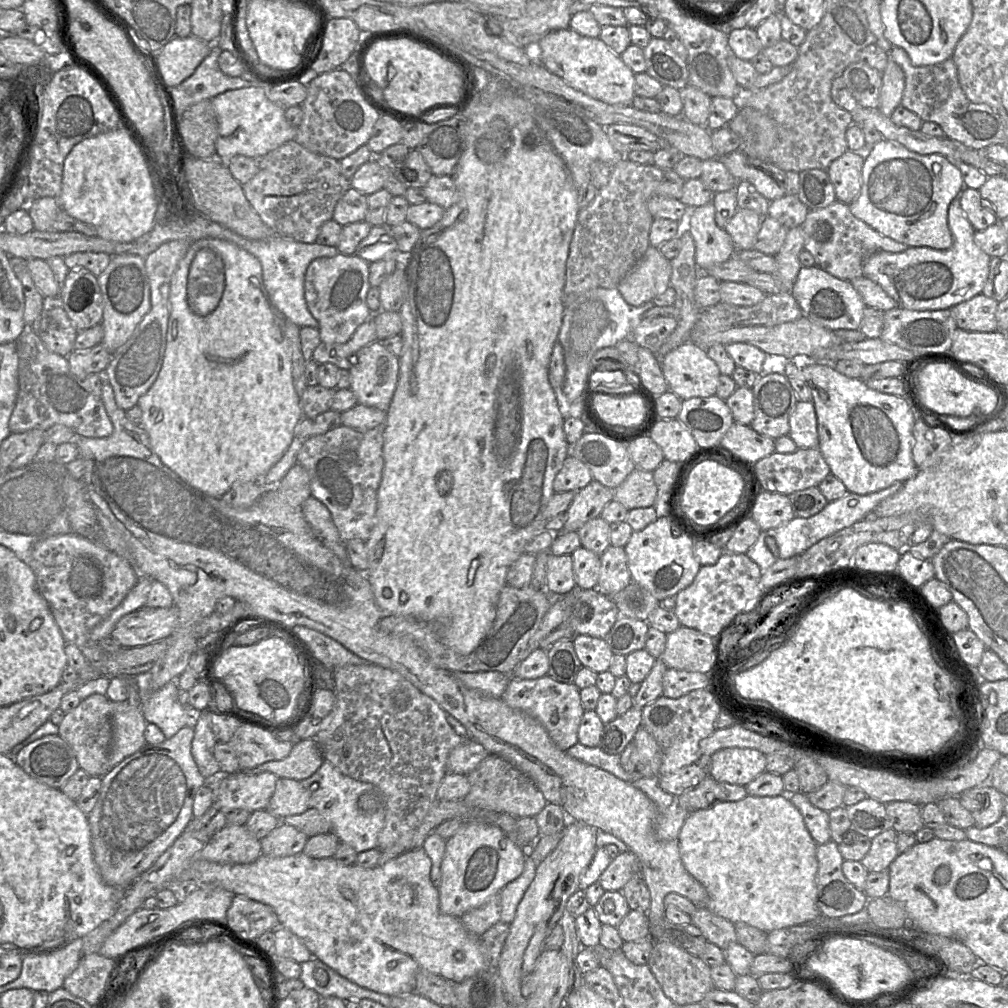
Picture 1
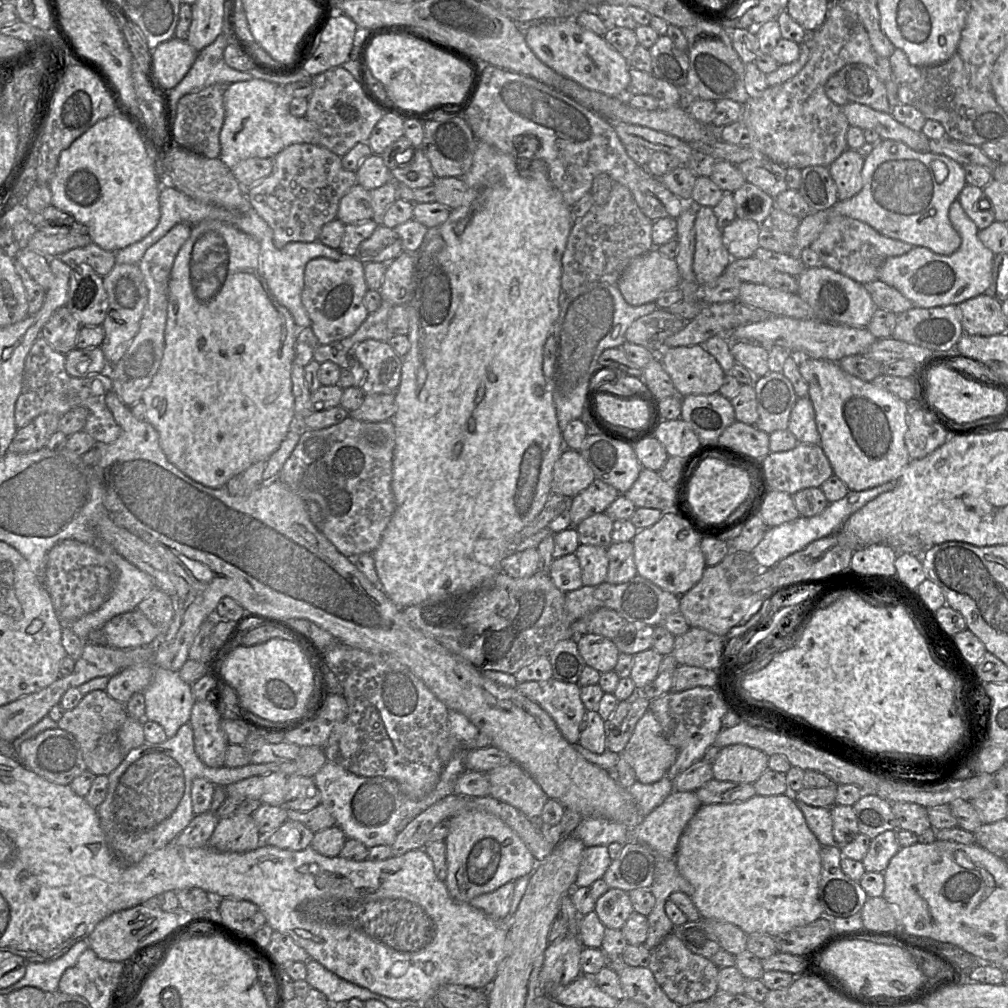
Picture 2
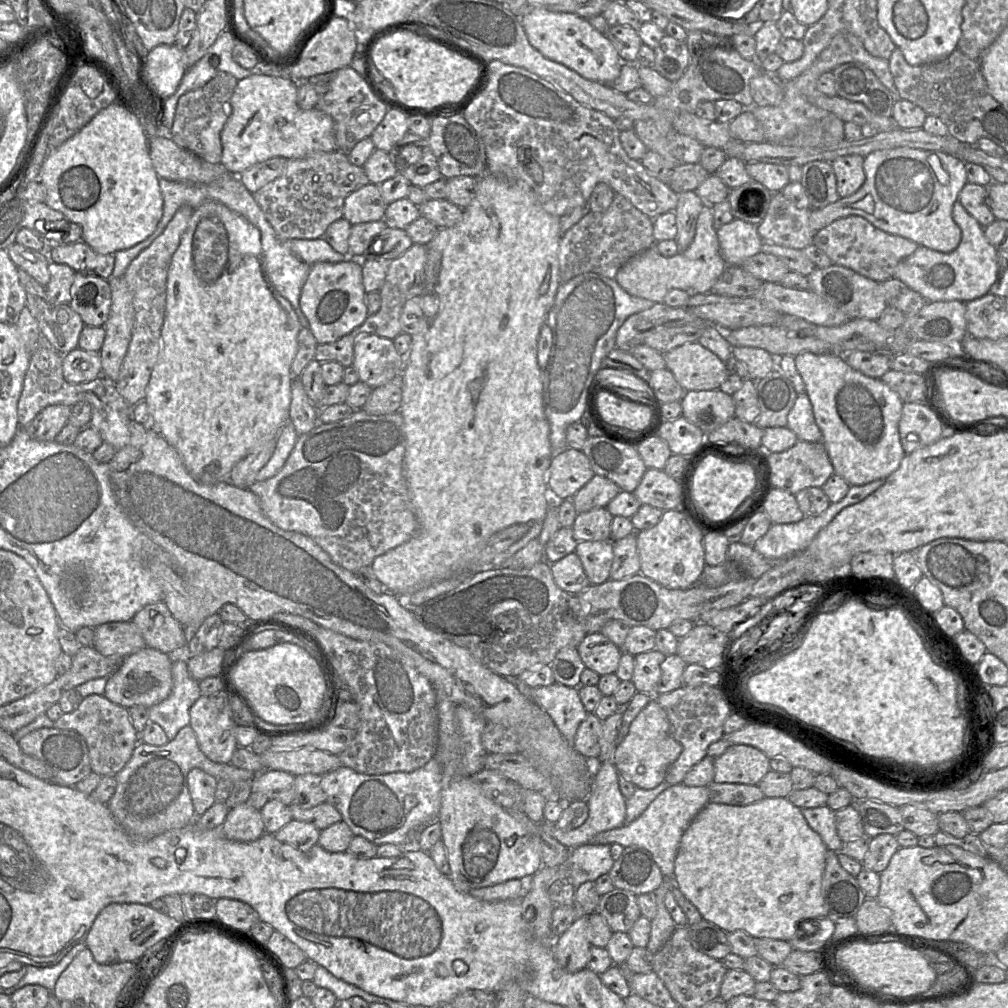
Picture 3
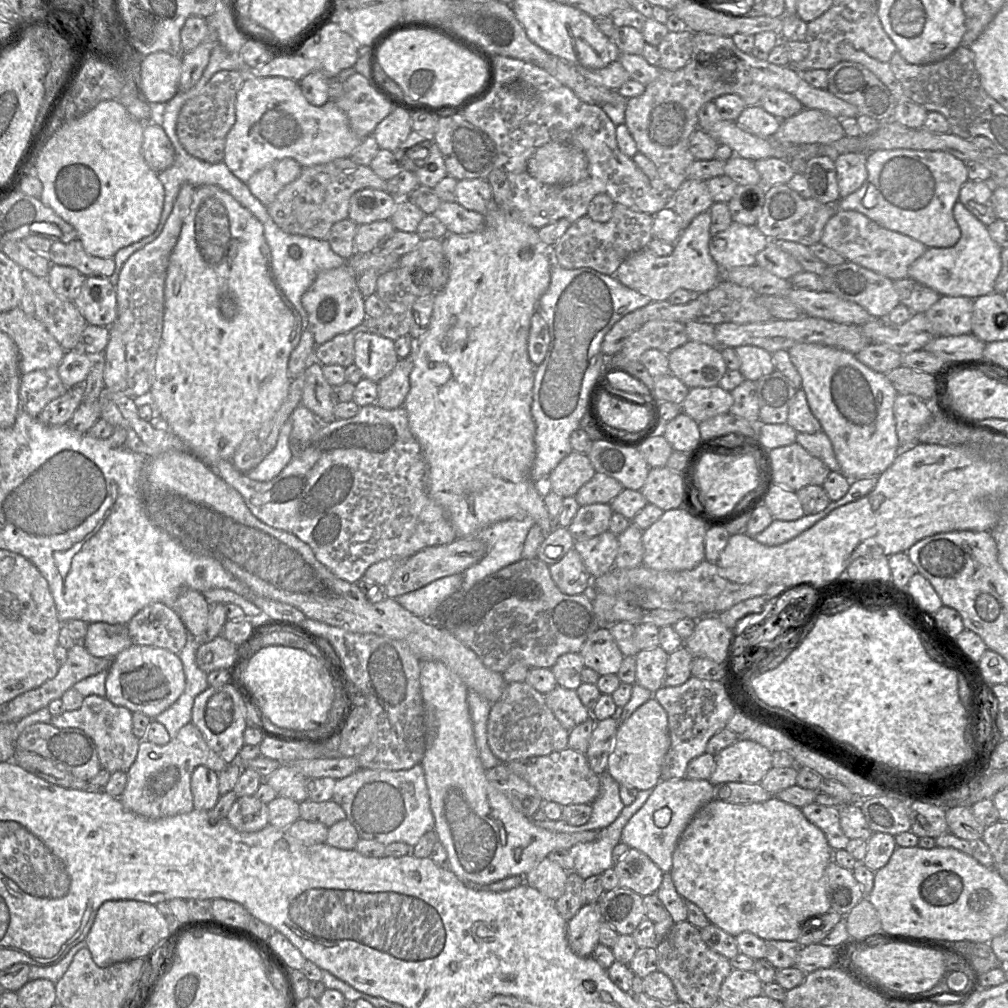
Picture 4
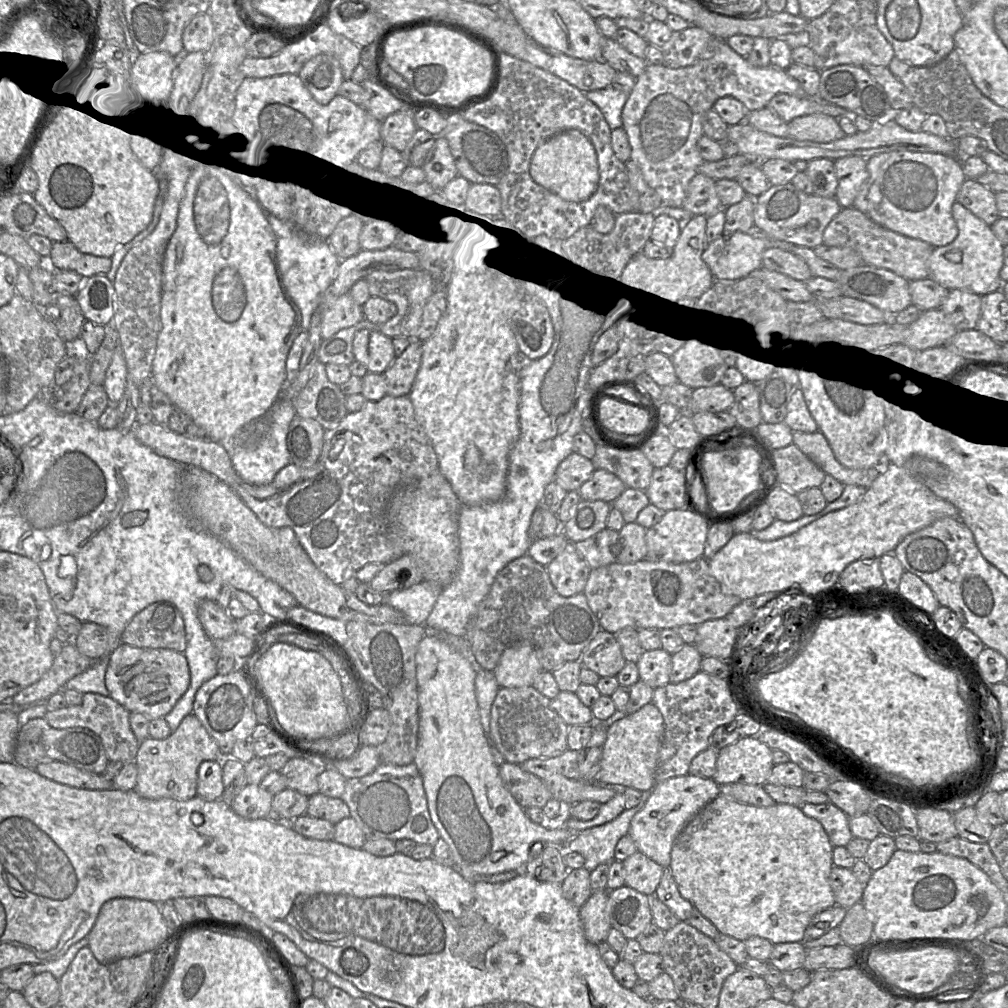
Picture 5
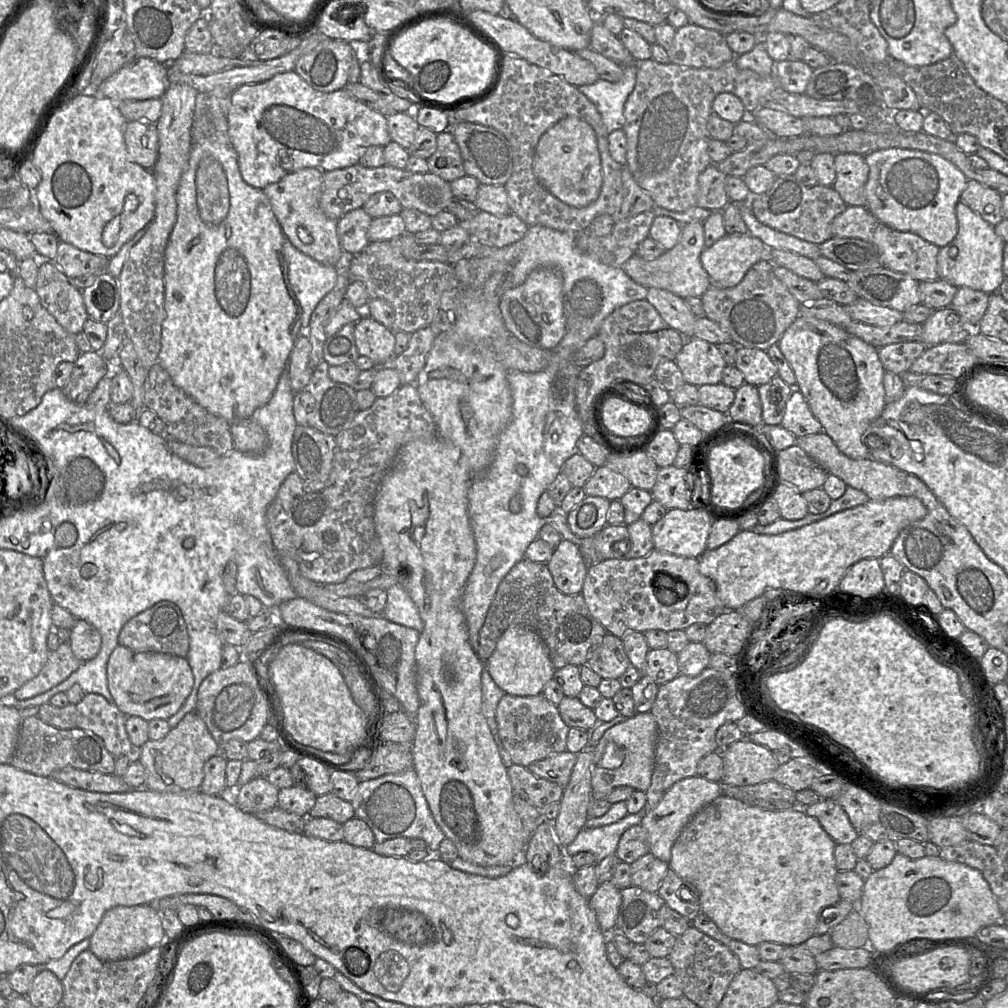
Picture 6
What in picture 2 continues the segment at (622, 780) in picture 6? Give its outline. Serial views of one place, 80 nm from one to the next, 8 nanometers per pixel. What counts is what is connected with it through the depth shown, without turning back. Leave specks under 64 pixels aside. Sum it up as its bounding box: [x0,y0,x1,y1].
[619,709,678,784]

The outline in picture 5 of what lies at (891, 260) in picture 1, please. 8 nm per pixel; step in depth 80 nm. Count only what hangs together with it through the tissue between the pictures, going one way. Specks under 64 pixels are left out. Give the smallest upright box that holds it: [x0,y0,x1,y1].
[927,202,1004,296]

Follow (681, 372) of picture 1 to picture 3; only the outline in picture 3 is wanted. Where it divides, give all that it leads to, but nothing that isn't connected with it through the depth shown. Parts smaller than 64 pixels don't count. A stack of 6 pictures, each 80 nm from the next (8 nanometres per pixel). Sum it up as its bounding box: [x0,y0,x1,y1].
[664,342,729,391]

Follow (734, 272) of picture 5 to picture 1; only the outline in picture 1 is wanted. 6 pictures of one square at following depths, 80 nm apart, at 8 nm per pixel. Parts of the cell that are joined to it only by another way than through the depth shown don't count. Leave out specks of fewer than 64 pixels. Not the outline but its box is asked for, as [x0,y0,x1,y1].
[724,209,763,250]

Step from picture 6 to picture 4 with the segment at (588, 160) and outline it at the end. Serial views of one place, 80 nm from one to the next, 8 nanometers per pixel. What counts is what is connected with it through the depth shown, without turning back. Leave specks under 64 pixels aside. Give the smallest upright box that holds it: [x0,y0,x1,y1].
[527,142,589,185]

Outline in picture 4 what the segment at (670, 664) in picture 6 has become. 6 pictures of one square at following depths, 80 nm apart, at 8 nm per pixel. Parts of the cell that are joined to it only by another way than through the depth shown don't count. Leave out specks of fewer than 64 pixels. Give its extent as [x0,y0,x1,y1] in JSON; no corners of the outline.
[636,646,668,693]

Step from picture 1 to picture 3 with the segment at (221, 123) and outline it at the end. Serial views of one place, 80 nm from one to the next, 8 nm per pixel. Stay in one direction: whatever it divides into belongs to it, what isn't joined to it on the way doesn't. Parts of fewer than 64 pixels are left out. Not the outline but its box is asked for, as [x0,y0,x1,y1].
[221,75,338,176]

